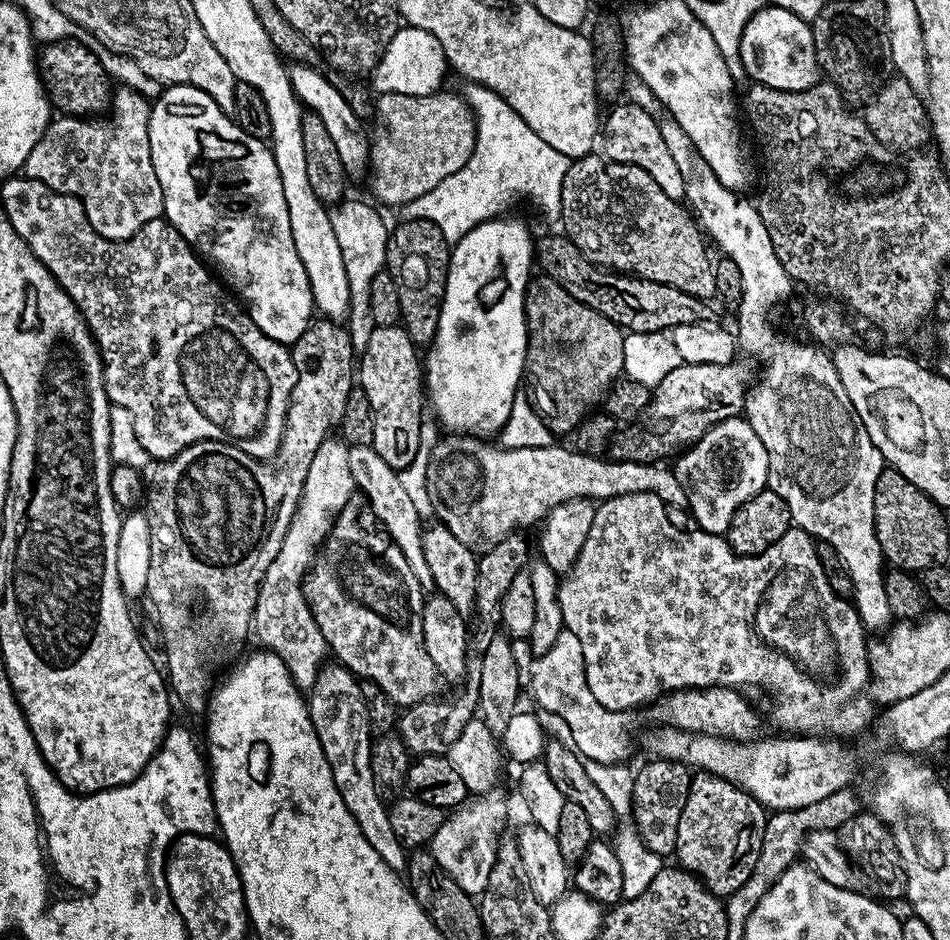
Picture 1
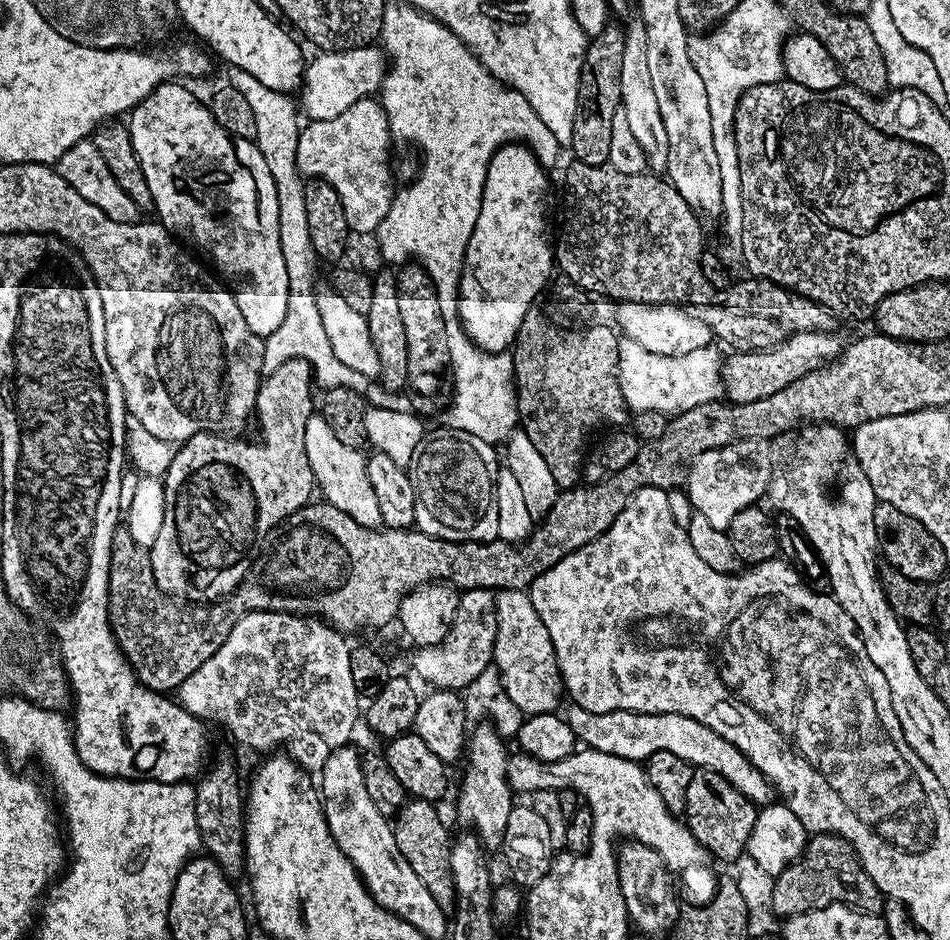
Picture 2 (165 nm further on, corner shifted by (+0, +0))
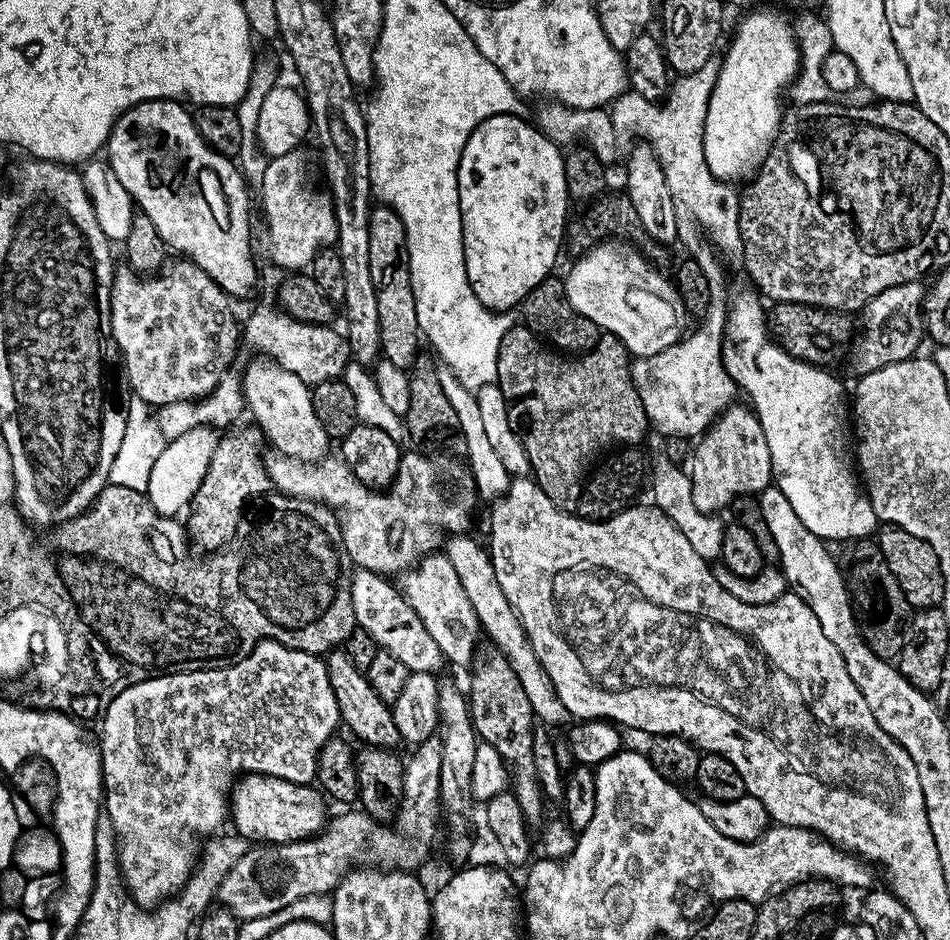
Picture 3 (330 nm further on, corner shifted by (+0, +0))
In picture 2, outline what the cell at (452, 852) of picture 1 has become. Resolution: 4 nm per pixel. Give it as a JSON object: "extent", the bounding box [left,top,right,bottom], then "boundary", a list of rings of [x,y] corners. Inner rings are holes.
{"extent":[456,722,515,848],"boundary":[[[490,722],[479,723],[473,730],[474,734],[469,735],[466,746],[466,758],[468,756],[468,768],[460,786],[460,794],[458,796],[458,804],[456,812],[459,820],[464,824],[463,827],[471,828],[479,836],[481,843],[485,847],[496,848],[501,847],[504,843],[506,825],[510,817],[511,810],[515,807],[514,791],[511,789],[507,778],[507,764],[509,759],[509,749],[506,750],[505,739],[499,735],[497,729]]]}

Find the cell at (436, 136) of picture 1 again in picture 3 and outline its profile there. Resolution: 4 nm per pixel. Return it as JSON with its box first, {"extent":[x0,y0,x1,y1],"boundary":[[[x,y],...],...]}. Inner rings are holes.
{"extent":[258,150,338,269],"boundary":[[[300,150],[273,156],[267,161],[258,195],[264,220],[268,223],[268,248],[272,251],[270,260],[277,268],[307,269],[326,242],[335,241],[338,226],[332,197],[327,191],[315,192],[308,185],[308,164]]]}

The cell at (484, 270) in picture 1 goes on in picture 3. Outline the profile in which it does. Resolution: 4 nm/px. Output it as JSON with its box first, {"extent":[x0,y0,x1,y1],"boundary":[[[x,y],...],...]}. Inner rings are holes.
{"extent":[456,114,570,314],"boundary":[[[509,114],[506,116],[491,116],[482,121],[478,127],[470,134],[470,138],[466,142],[466,146],[462,150],[460,155],[460,165],[456,167],[456,177],[458,178],[458,198],[460,199],[460,217],[462,218],[462,230],[464,231],[464,265],[466,266],[466,278],[470,282],[470,286],[474,290],[474,294],[478,298],[478,302],[482,302],[482,306],[486,306],[492,312],[498,312],[501,314],[507,313],[509,310],[515,309],[517,306],[524,303],[525,300],[531,297],[532,291],[538,287],[543,281],[553,275],[554,269],[552,268],[556,264],[556,259],[560,256],[560,248],[562,252],[562,245],[565,243],[566,225],[569,223],[570,214],[568,214],[568,204],[570,205],[570,197],[568,194],[568,187],[566,186],[566,174],[564,173],[564,157],[565,153],[551,140],[546,138],[544,133],[536,127],[535,123],[523,120],[523,115]]]}

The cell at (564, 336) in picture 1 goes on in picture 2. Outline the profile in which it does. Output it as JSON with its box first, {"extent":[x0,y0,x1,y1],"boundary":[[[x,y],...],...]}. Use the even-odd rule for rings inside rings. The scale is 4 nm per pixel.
{"extent":[511,306,630,490],"boundary":[[[533,306],[526,314],[520,332],[516,335],[516,343],[511,349],[522,430],[530,438],[530,442],[534,442],[538,454],[546,458],[546,466],[550,466],[550,474],[560,490],[575,488],[581,483],[588,435],[595,428],[600,428],[603,424],[624,426],[629,423],[630,412],[619,388],[620,336],[613,332],[604,324],[584,328],[581,332],[563,332],[539,312],[539,307]]]}

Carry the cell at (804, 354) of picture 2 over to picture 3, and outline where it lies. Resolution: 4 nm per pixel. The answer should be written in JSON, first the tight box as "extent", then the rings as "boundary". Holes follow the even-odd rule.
{"extent":[850,280,926,377],"boundary":[[[911,280],[910,282],[906,282],[905,284],[899,284],[898,286],[890,286],[886,290],[882,290],[882,294],[878,294],[874,298],[870,298],[870,302],[864,305],[862,309],[862,315],[864,315],[864,329],[859,329],[858,335],[855,337],[854,343],[850,348],[850,356],[852,352],[852,368],[856,371],[855,375],[857,377],[861,377],[864,375],[870,374],[874,370],[881,370],[882,367],[890,366],[891,363],[902,362],[903,360],[910,359],[915,357],[917,353],[921,350],[920,343],[926,340],[926,331],[925,331],[925,318],[924,318],[924,298],[926,293],[925,285],[923,285],[920,280]]]}

